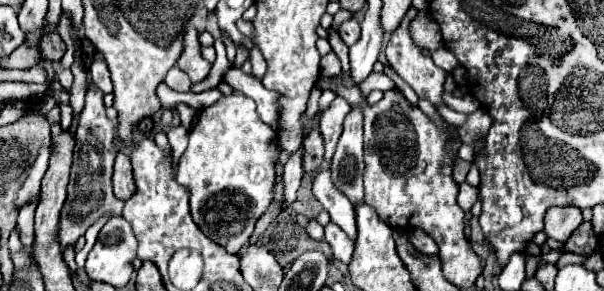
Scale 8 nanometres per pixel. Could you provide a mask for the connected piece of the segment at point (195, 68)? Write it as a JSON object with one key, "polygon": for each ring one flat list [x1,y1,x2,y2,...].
{"polygon":[[188,22,188,24,186,24,186,36,184,36,184,50,182,50,182,56,178,58,176,66,178,66,180,70,184,70,194,84,196,84,196,82,202,82,202,80,208,76,210,68,212,68,212,64,206,62,206,60,200,56,200,48,202,48,202,46,200,46,200,42,198,42,198,32,196,32,196,28]]}

